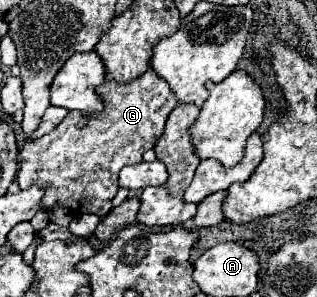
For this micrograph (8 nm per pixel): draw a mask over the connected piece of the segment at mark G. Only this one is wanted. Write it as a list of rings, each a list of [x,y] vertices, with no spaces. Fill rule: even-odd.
[[[151,66],[133,82],[105,82],[97,92],[105,100],[105,110],[89,114],[85,126],[77,126],[83,112],[69,112],[53,132],[31,140],[21,148],[21,164],[17,172],[17,182],[21,180],[19,188],[23,190],[33,184],[45,186],[47,194],[43,198],[43,210],[63,204],[73,212],[105,216],[111,210],[109,202],[119,190],[119,170],[143,162],[143,154],[157,144],[167,116],[177,106],[175,92],[167,88],[165,80],[159,80],[159,76],[151,72]]]

